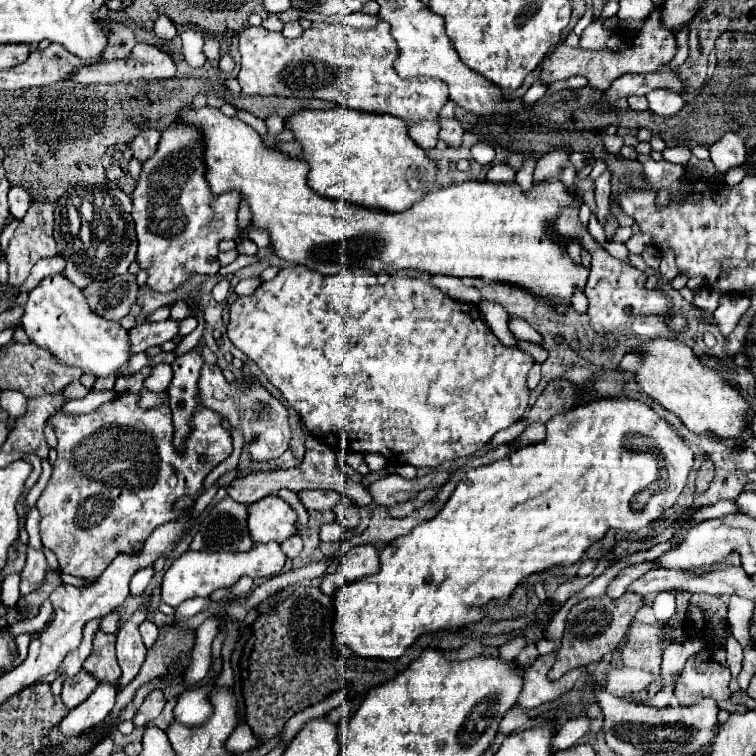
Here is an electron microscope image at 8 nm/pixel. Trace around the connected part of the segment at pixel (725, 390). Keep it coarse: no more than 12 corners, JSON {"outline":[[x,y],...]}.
{"outline":[[652,339],[636,381],[690,431],[738,439],[750,403],[684,343]]}

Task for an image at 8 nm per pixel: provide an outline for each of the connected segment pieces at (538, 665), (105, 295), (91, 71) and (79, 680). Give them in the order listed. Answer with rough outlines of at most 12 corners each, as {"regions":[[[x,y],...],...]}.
{"regions":[[[552,653],[526,669],[518,703],[532,709],[570,691],[586,669],[548,681]],[[132,273],[84,289],[90,309],[110,321],[126,317],[140,285]],[[136,43],[128,59],[80,67],[66,81],[116,83],[170,79],[162,49]],[[84,669],[66,679],[62,703],[78,707],[96,689],[96,679]]]}

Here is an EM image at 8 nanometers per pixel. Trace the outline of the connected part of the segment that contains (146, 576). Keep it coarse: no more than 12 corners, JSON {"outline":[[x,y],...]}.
{"outline":[[154,568],[140,569],[130,581],[131,597],[146,590]]}

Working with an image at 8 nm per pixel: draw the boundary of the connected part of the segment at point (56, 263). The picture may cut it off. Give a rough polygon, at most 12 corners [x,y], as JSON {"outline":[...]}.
{"outline":[[60,255],[38,259],[28,279],[20,285],[20,295],[26,295],[48,275],[64,271]]}

